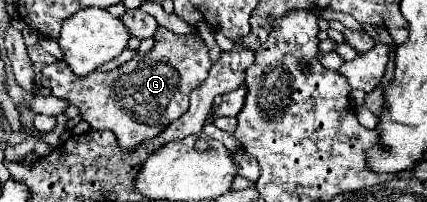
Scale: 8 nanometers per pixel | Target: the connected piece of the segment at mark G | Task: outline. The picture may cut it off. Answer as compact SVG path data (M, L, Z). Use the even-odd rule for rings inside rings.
M159 26L153 38L153 48L141 60L129 60L111 72L91 72L83 78L75 76L65 62L55 62L41 70L41 84L51 88L57 98L75 104L91 128L109 128L123 148L135 148L187 112L189 94L211 68L209 50L199 32L173 34Z

